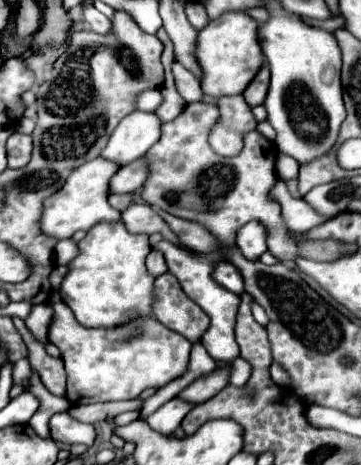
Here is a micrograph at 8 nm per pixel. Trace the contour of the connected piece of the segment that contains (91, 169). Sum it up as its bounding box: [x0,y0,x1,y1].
[40,157,120,239]

